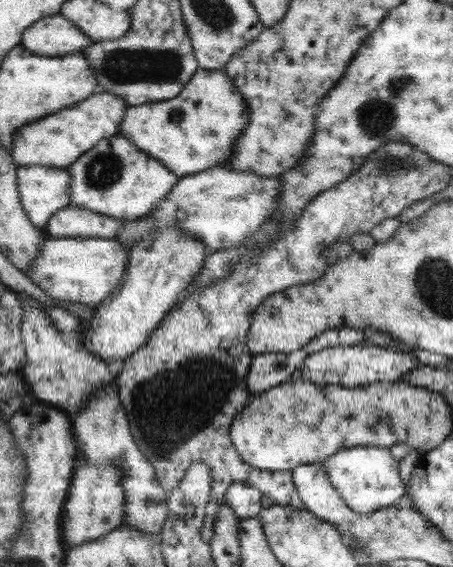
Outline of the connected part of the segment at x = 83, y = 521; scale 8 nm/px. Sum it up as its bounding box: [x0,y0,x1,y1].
[60,463,124,549]

